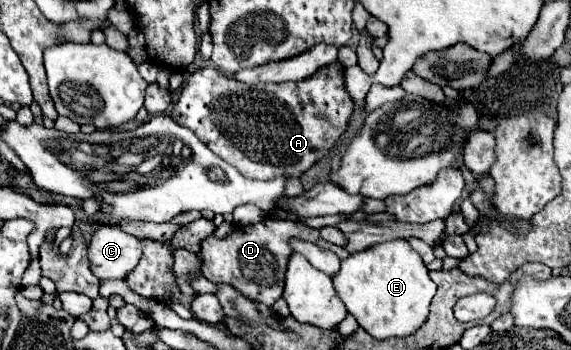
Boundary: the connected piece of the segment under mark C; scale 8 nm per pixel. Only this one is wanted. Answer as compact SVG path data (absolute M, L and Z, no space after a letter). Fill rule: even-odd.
M103 225L99 227L89 243L89 259L91 259L91 269L95 273L97 279L125 279L135 265L141 259L141 239L137 239L135 235L125 233L121 227L111 227L111 225Z

